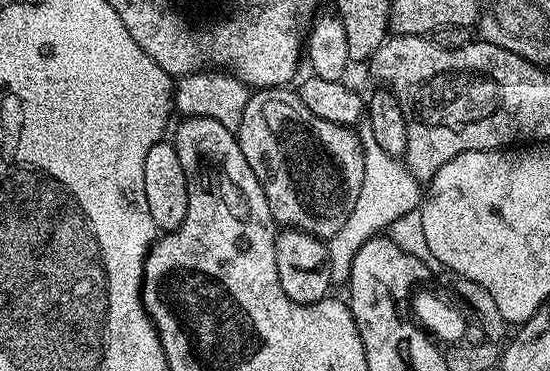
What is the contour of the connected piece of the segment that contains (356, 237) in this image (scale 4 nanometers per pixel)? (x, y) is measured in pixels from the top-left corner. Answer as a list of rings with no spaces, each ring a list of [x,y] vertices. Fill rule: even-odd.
[[[361,136],[363,150],[363,186],[359,186],[359,198],[355,198],[355,206],[351,206],[351,214],[347,214],[347,222],[327,241],[329,265],[334,281],[345,282],[349,279],[351,262],[357,251],[372,236],[384,233],[403,214],[418,211],[423,203],[423,184],[410,174],[400,159],[387,154],[383,146],[374,136]]]

